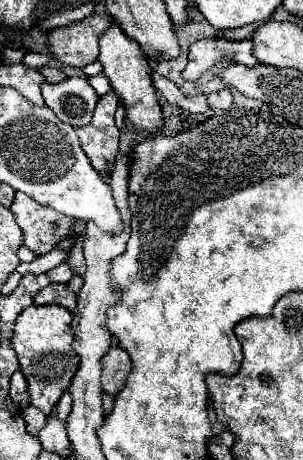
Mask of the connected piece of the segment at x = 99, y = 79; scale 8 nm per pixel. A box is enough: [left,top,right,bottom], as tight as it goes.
[88,74,110,96]

